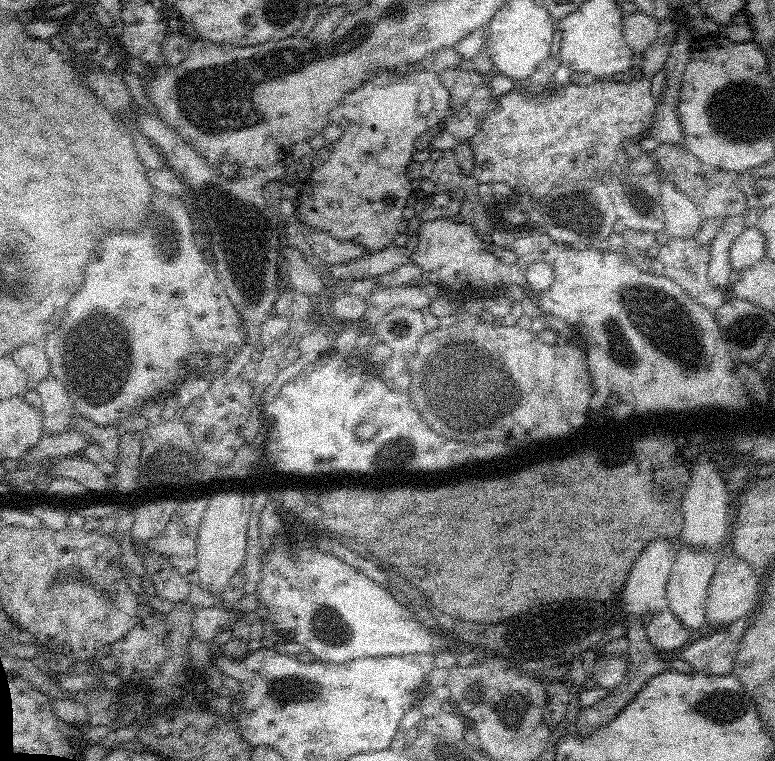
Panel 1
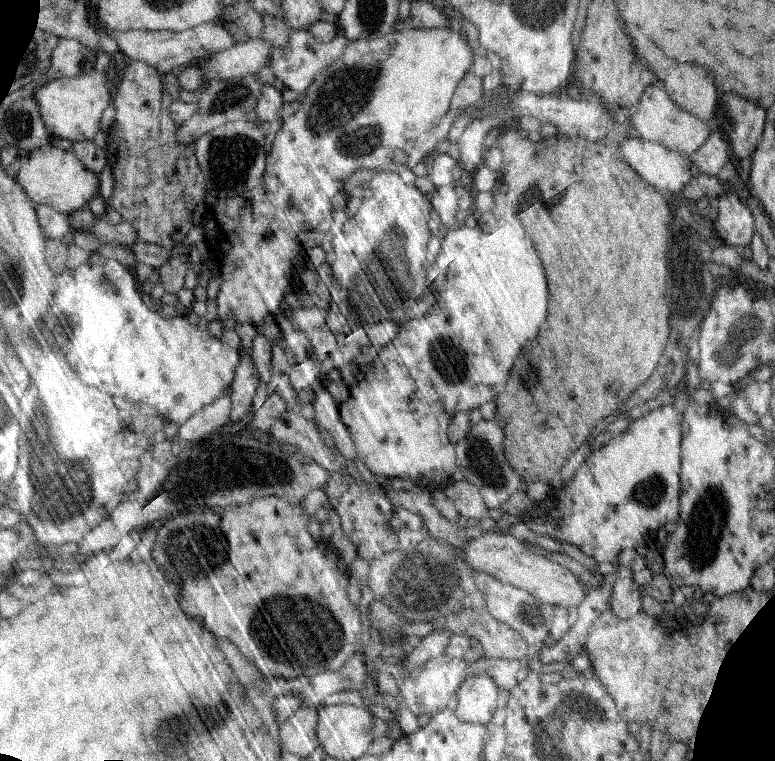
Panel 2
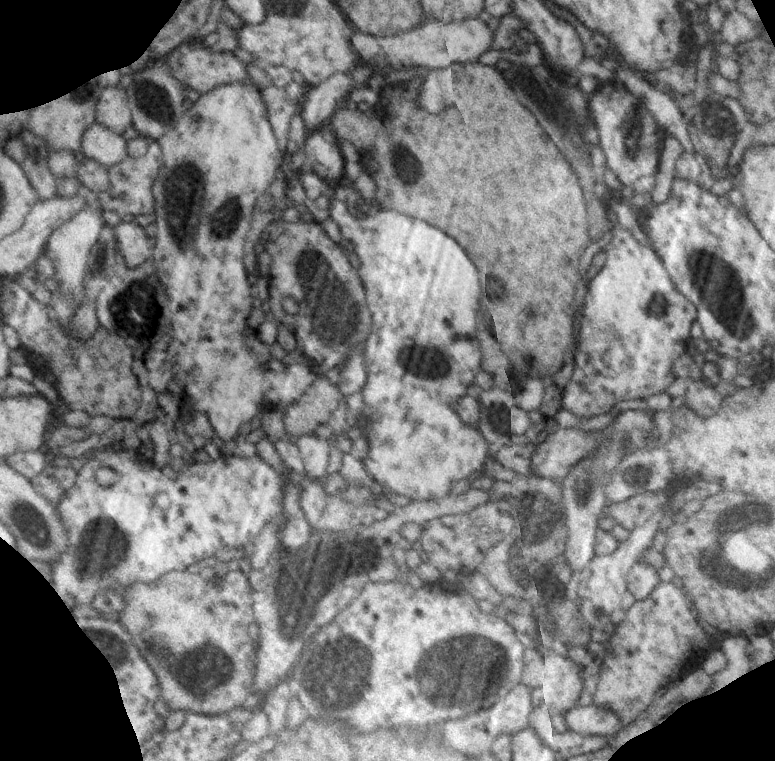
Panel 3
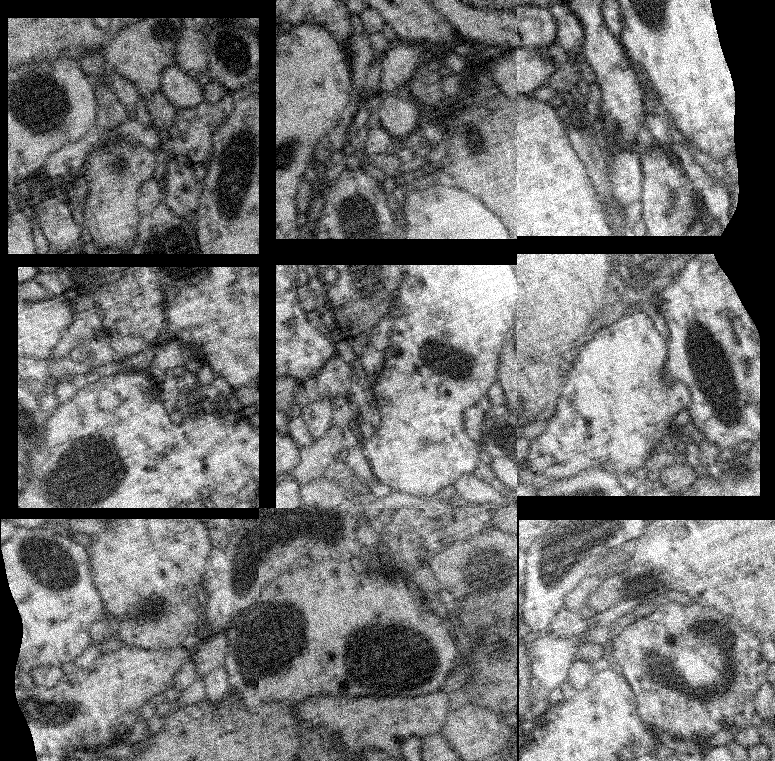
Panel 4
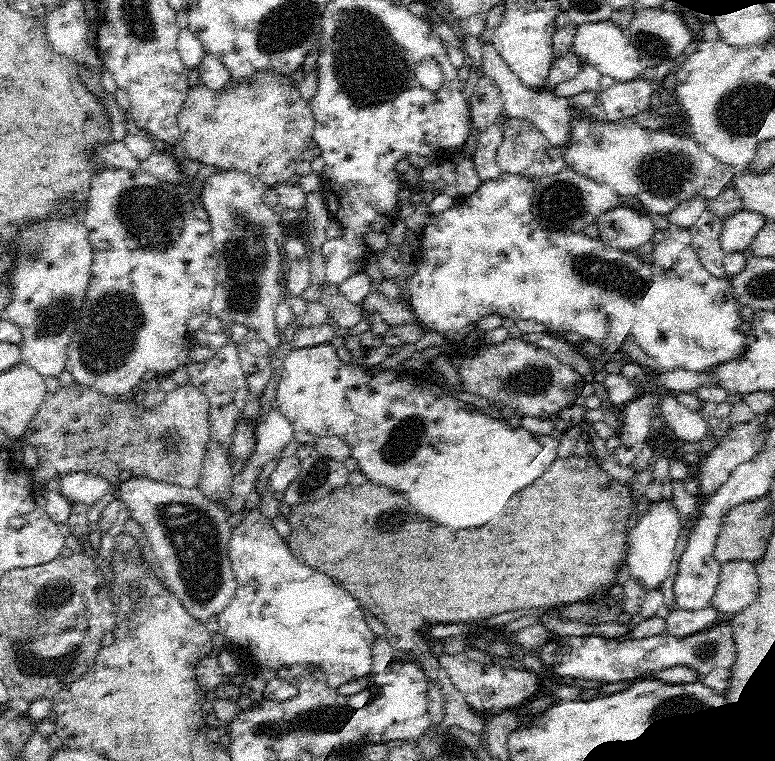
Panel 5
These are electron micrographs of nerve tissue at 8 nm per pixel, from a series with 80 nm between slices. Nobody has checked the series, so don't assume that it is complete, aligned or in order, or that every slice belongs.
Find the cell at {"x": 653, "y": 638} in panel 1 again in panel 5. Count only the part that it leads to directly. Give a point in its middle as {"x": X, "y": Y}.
{"x": 683, "y": 623}

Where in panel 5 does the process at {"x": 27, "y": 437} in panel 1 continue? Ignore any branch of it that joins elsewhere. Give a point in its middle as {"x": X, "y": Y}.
{"x": 14, "y": 397}

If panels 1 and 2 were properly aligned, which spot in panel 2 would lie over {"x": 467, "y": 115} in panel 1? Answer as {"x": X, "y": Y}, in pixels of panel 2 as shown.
{"x": 120, "y": 246}

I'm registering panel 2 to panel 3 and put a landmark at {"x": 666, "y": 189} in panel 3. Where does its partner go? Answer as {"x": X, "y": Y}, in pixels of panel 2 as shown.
{"x": 727, "y": 405}

